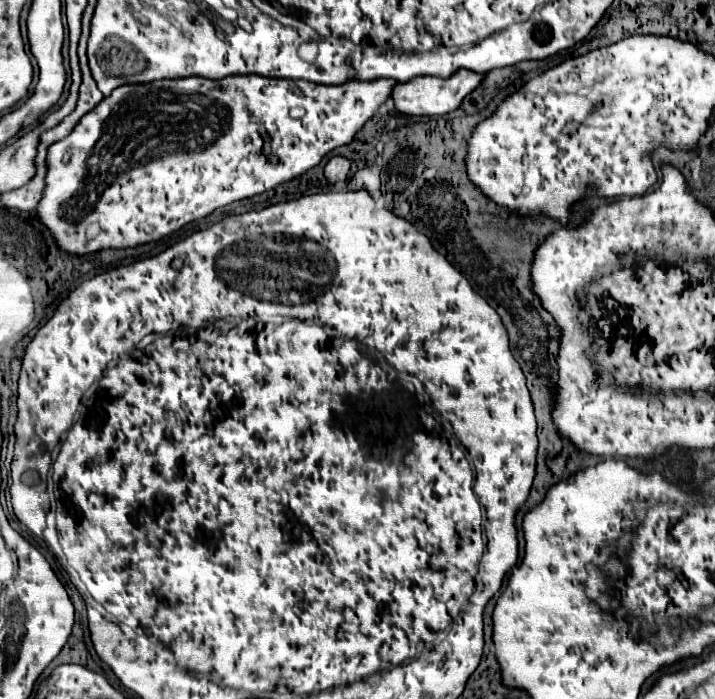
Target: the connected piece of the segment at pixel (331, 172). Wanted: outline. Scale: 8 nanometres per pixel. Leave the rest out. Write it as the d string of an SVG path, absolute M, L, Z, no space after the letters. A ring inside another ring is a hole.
M340 156L330 158L330 162L324 168L324 176L326 176L326 180L330 184L344 182L346 176L348 176L348 172L350 172L350 162L346 158L340 158Z

